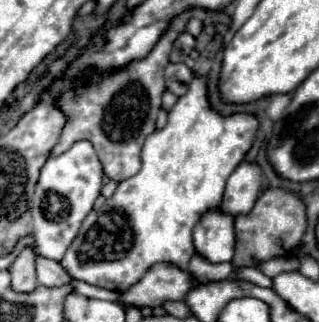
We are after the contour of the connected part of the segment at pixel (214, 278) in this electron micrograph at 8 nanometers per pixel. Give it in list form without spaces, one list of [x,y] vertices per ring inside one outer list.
[[[200,254],[192,256],[188,270],[202,282],[218,282],[218,280],[228,280],[232,276],[232,264],[230,262],[212,264]]]

